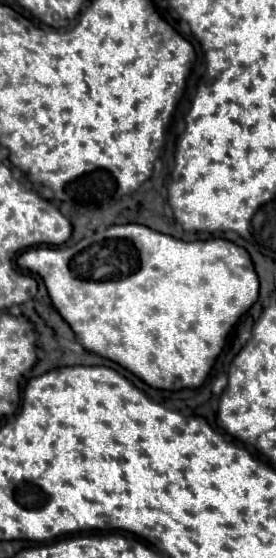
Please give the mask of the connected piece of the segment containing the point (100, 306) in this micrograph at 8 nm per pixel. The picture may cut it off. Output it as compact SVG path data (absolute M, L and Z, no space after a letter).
M123 224L123 226L109 226L105 230L99 230L83 240L79 240L73 246L59 246L59 248L49 248L49 246L41 246L41 248L31 248L25 250L19 258L17 258L17 266L29 272L35 272L43 278L49 298L55 306L55 310L61 314L61 318L71 326L73 334L77 336L79 344L89 350L95 352L107 360L117 362L119 366L123 366L125 370L133 372L137 378L141 378L145 384L159 388L159 390L181 390L181 388L199 388L209 370L213 360L219 356L219 352L223 350L225 338L229 334L229 330L233 328L233 324L239 320L239 316L243 316L257 300L259 294L259 280L257 274L253 270L253 262L249 258L249 254L239 248L237 244L229 242L229 240L221 240L221 238L213 238L213 240L205 240L205 242L183 242L171 236L165 236L161 232L155 232L147 226L141 224Z

